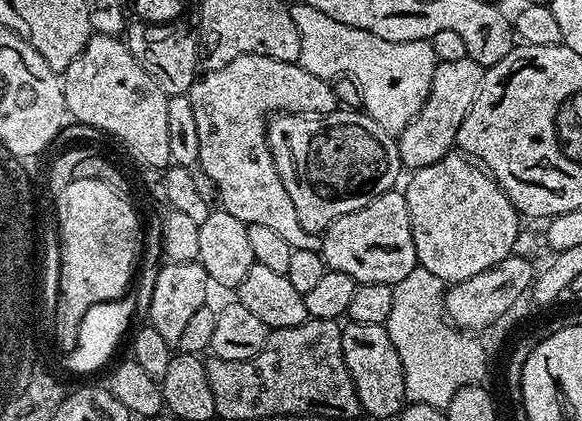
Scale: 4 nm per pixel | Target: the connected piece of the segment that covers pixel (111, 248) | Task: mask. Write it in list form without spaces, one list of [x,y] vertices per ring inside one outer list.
[[[76,176],[66,184],[60,198],[55,199],[55,221],[58,223],[60,248],[60,286],[55,313],[52,315],[50,330],[56,333],[56,342],[61,351],[73,348],[78,338],[78,328],[86,311],[102,301],[114,301],[125,297],[128,285],[134,282],[138,270],[138,255],[142,247],[142,222],[136,219],[136,210],[124,199],[125,195],[108,183],[98,179]]]

